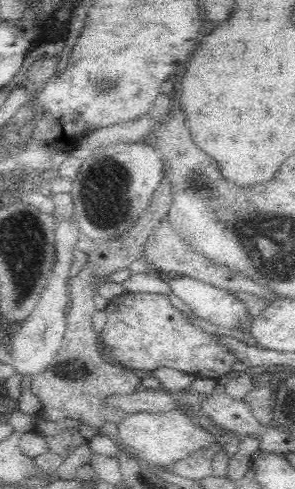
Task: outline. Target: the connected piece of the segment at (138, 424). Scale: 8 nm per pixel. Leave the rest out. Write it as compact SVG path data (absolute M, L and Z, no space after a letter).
M181 407L153 414L150 412L131 413L117 425L120 439L144 462L156 465L160 469L169 469L173 463L184 459L198 449L212 447L216 432L205 431L196 427L190 419L181 412Z

